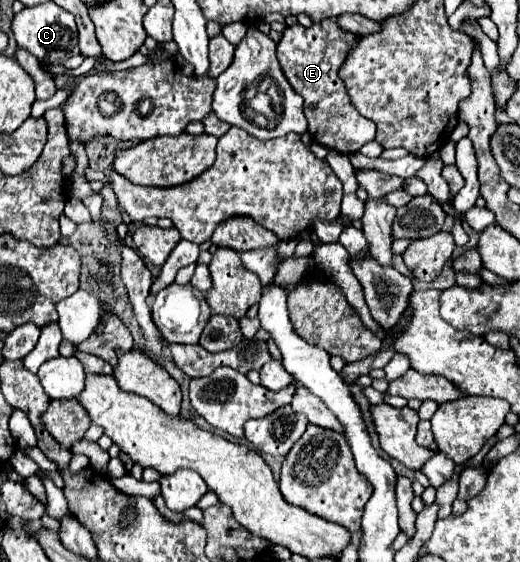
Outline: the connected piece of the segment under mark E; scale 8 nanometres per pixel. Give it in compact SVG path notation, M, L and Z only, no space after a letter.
M322 20L310 28L302 28L300 24L286 28L278 44L278 60L282 64L284 76L292 84L294 92L304 98L304 116L310 124L308 132L322 146L342 154L358 152L376 136L376 124L352 108L344 82L338 76L338 70L344 64L348 52L354 48L356 40L358 34L342 30L336 20Z

